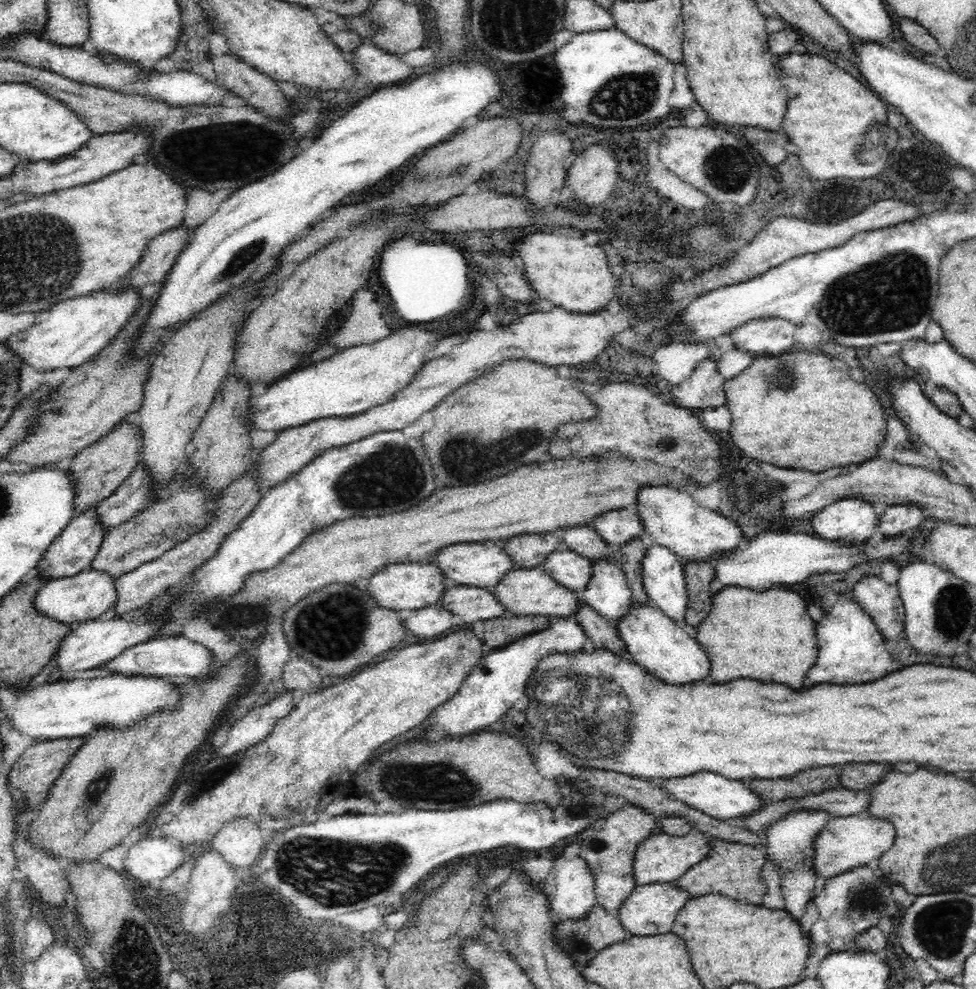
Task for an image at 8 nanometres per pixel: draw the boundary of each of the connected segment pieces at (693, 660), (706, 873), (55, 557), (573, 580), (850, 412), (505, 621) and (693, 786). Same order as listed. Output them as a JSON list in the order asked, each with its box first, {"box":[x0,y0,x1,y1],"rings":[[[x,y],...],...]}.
[{"box":[614,604,710,684],"rings":[[[632,604],[626,616],[614,622],[617,632],[627,646],[632,660],[657,679],[668,684],[686,684],[706,680],[710,658],[700,643],[691,638],[675,620],[668,618],[652,604]]]},{"box":[673,838,767,904],"rings":[[[712,838],[711,850],[700,861],[687,870],[673,883],[680,889],[692,894],[692,899],[700,896],[720,894],[746,904],[760,904],[767,894],[767,884],[760,876],[767,854],[758,847],[746,844],[726,842]]]},{"box":[35,505,108,578],"rings":[[[97,505],[91,507],[89,513],[78,514],[70,520],[66,528],[53,540],[52,544],[47,548],[44,557],[35,566],[38,575],[44,577],[60,578],[66,576],[74,576],[76,573],[88,570],[96,553],[104,540],[108,530],[103,530],[103,526],[97,519]]]},{"box":[540,548,595,591],"rings":[[[567,548],[564,551],[551,552],[540,564],[552,578],[574,591],[587,587],[595,572],[593,566],[594,561]]]},{"box":[668,350,889,472],"rings":[[[795,350],[780,356],[756,356],[748,368],[730,380],[724,380],[718,371],[717,362],[701,360],[694,372],[669,388],[668,393],[678,407],[716,408],[728,402],[732,412],[732,440],[748,456],[760,462],[768,462],[780,468],[800,468],[808,472],[824,472],[830,468],[840,468],[848,464],[860,464],[866,458],[878,454],[878,446],[886,438],[886,422],[889,417],[885,406],[878,399],[878,391],[870,384],[864,386],[842,372],[837,359],[826,353]]]},{"box":[483,616,547,650],"rings":[[[502,616],[485,620],[483,640],[486,646],[495,650],[520,640],[522,636],[537,632],[547,625],[546,616]]]},{"box":[658,772,766,822],"rings":[[[700,772],[700,774],[692,774],[692,776],[669,779],[658,784],[658,788],[670,792],[676,800],[685,802],[690,808],[726,822],[755,815],[766,806],[764,800],[760,800],[763,797],[759,796],[758,792],[752,792],[744,782],[729,780],[720,774],[714,774],[714,772]]]}]

